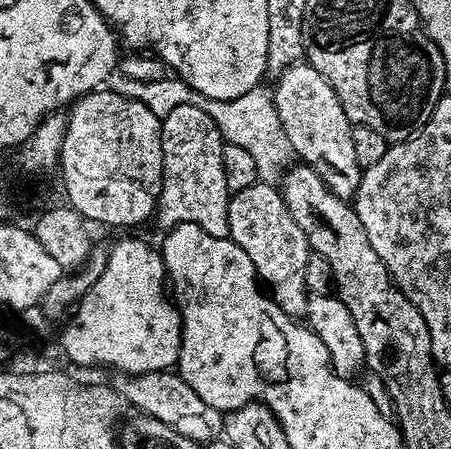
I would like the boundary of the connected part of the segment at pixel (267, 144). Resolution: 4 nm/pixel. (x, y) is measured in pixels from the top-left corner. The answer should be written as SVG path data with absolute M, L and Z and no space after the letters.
M265 87L252 89L230 101L205 99L200 102L200 107L207 111L207 115L211 115L228 144L243 147L243 151L254 157L257 175L262 182L276 182L282 170L294 160L295 154L287 139L287 131L283 131L283 123L279 123L279 111L273 101L273 93L265 90Z

